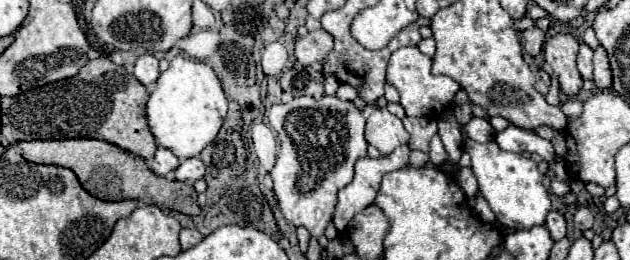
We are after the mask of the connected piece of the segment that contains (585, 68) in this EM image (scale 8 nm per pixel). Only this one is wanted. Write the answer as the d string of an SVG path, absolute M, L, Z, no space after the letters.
M580 42L580 52L578 52L578 70L584 80L592 80L592 48L584 42Z

